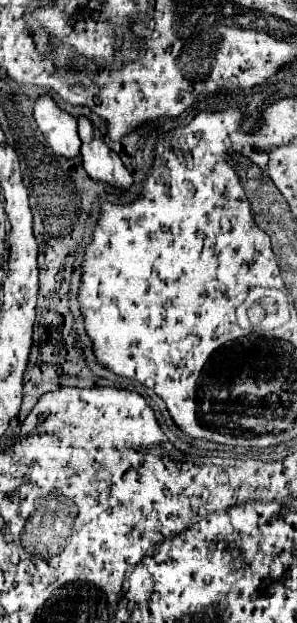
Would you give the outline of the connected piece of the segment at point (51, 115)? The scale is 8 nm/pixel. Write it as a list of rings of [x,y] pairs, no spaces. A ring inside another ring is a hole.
[[[49,93],[39,95],[39,99],[35,101],[33,117],[53,153],[67,159],[79,157],[81,141],[77,135],[77,119],[59,109]]]

